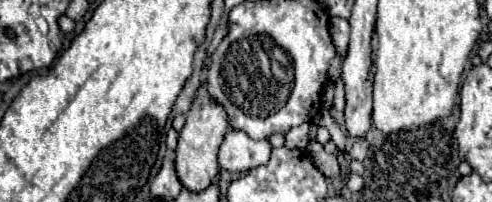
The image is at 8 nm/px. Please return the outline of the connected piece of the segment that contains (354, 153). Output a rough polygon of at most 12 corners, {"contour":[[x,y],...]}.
{"contour":[[364,138],[354,142],[348,150],[350,160],[362,160],[368,142]]}

